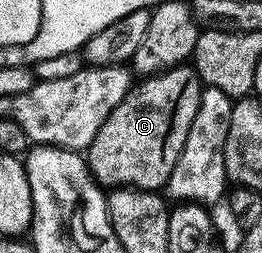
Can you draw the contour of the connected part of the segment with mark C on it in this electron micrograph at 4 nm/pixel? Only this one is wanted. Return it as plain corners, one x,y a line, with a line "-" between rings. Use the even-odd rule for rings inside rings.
189,63
138,80
89,144
89,172
98,185
164,190
171,171
175,171
175,163
179,163
179,155
183,155
187,131
191,131
191,123
195,123
202,88
201,76

